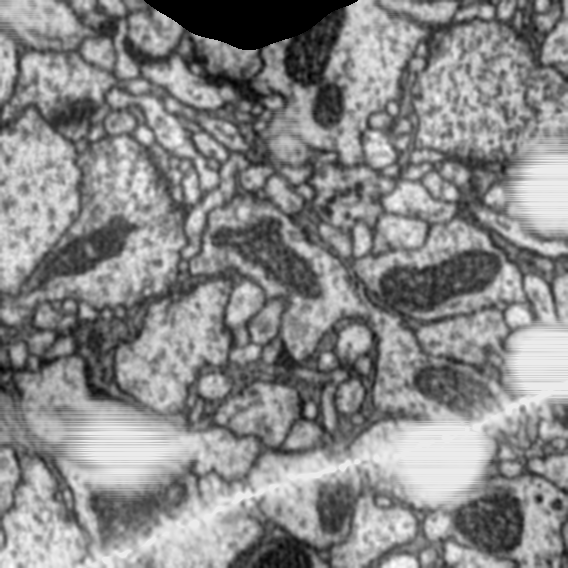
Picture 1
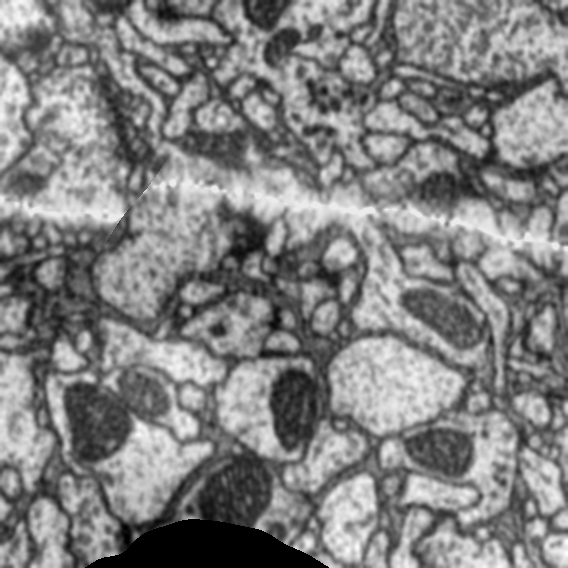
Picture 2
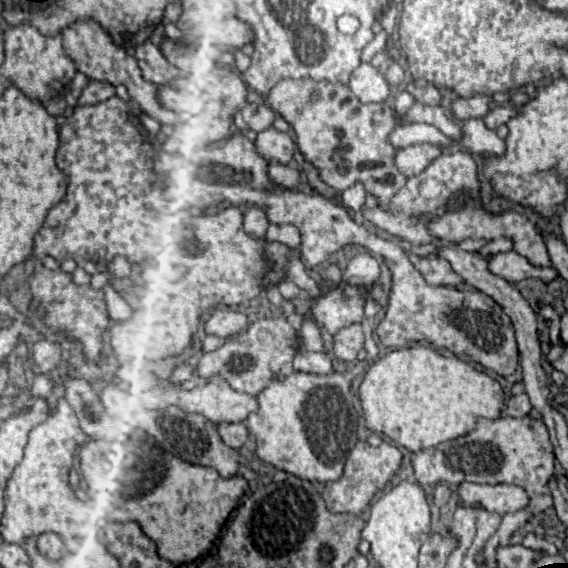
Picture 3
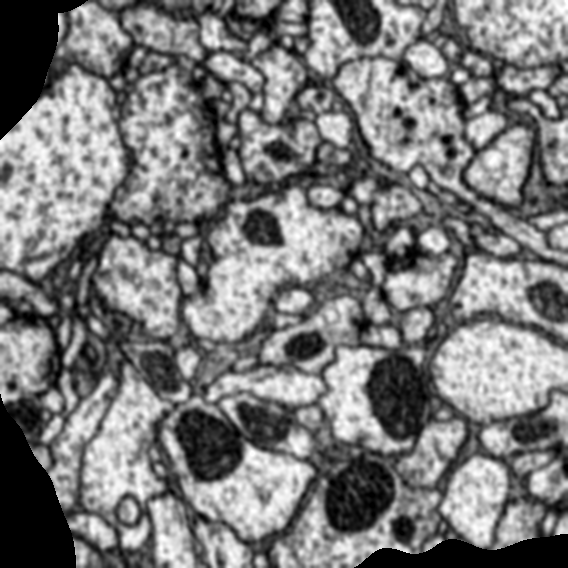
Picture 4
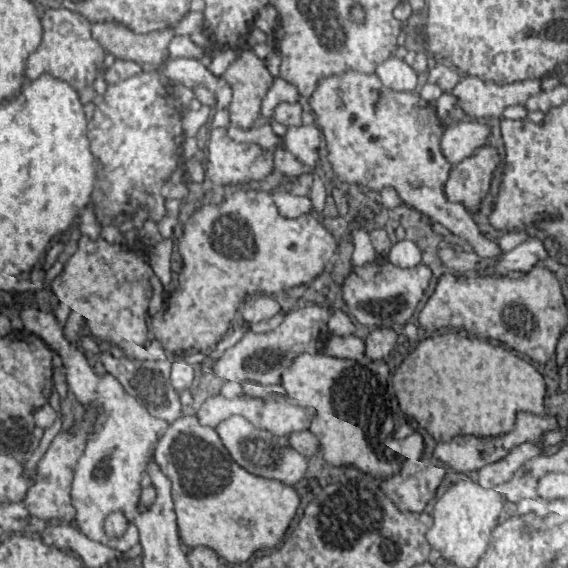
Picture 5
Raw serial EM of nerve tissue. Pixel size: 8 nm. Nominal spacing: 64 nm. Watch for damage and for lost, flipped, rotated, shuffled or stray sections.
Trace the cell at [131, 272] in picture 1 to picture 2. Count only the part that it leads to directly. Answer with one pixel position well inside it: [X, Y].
[75, 178]

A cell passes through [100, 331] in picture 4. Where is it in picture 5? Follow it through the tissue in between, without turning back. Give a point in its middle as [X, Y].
[148, 382]

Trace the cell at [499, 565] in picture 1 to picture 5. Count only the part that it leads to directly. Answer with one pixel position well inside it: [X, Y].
[553, 485]

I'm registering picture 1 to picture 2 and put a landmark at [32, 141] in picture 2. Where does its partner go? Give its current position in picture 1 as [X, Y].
[79, 212]

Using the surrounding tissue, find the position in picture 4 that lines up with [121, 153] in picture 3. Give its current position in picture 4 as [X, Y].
[185, 122]

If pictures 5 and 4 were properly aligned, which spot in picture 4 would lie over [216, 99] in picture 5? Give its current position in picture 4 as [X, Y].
[245, 89]

